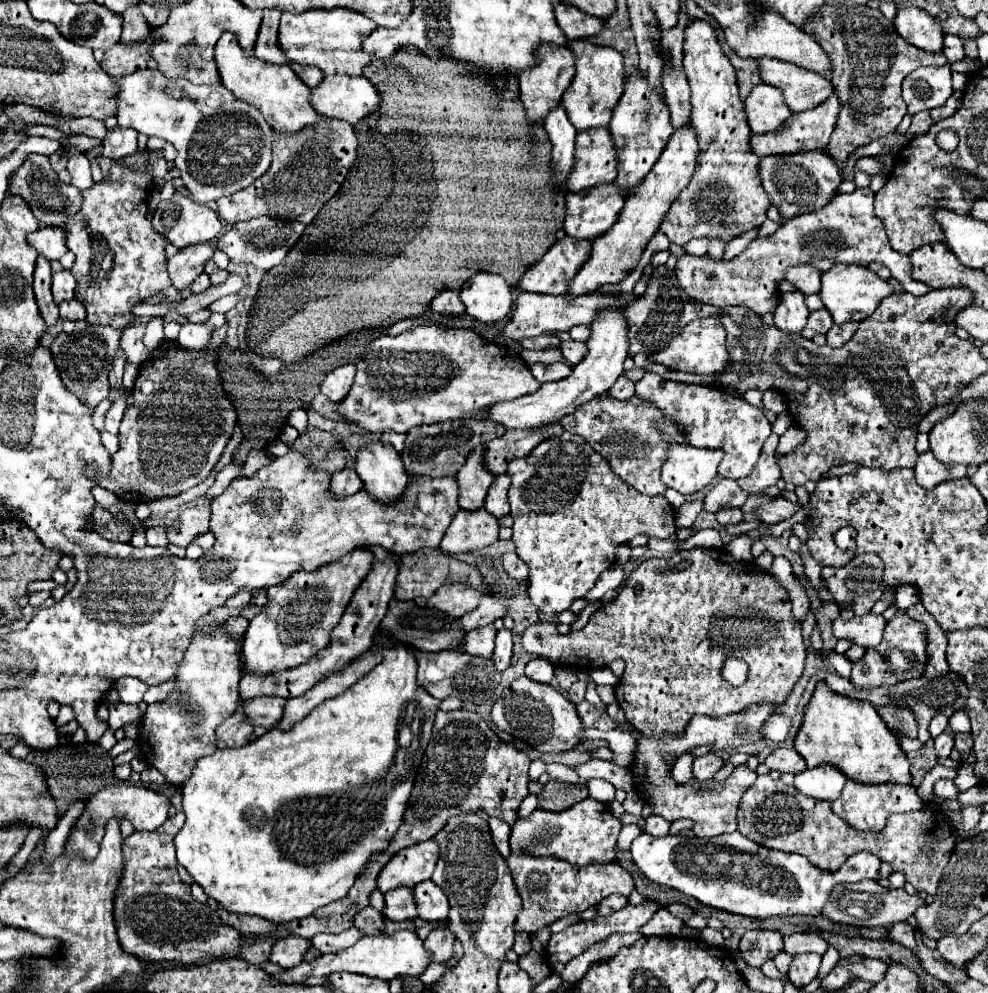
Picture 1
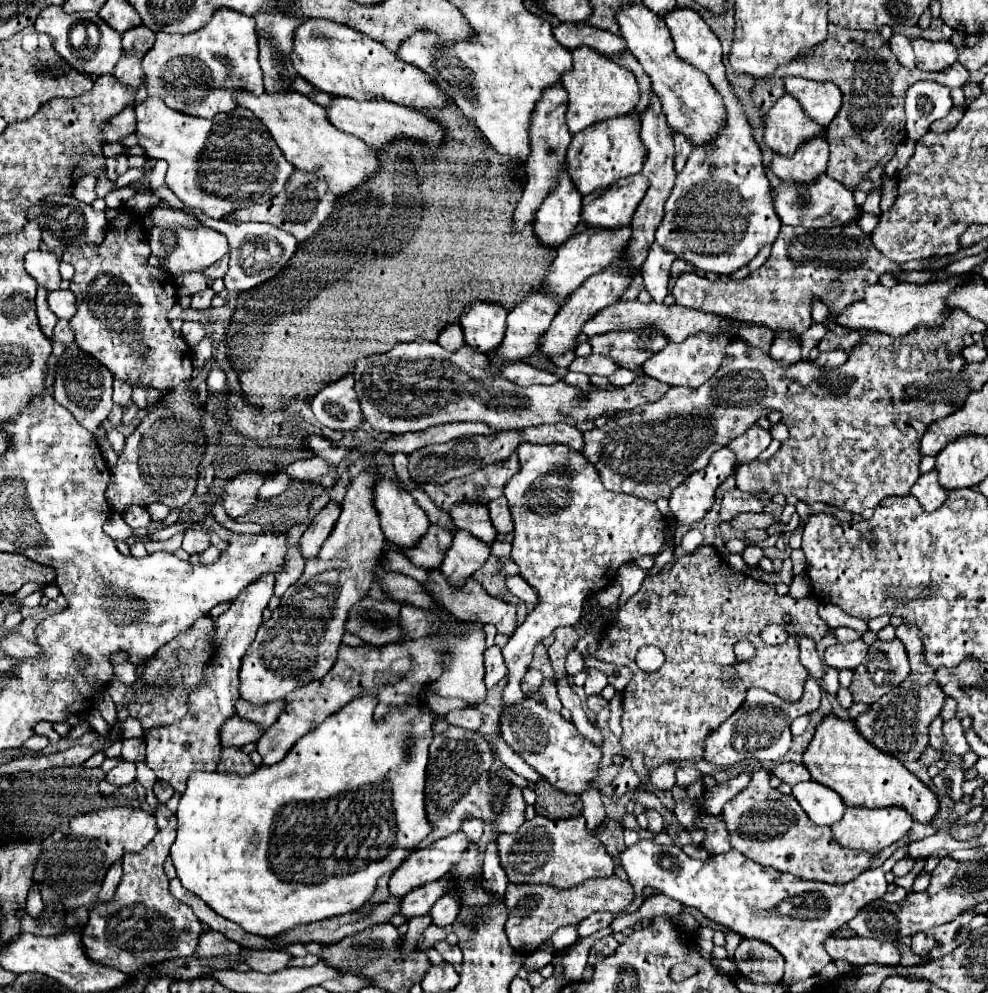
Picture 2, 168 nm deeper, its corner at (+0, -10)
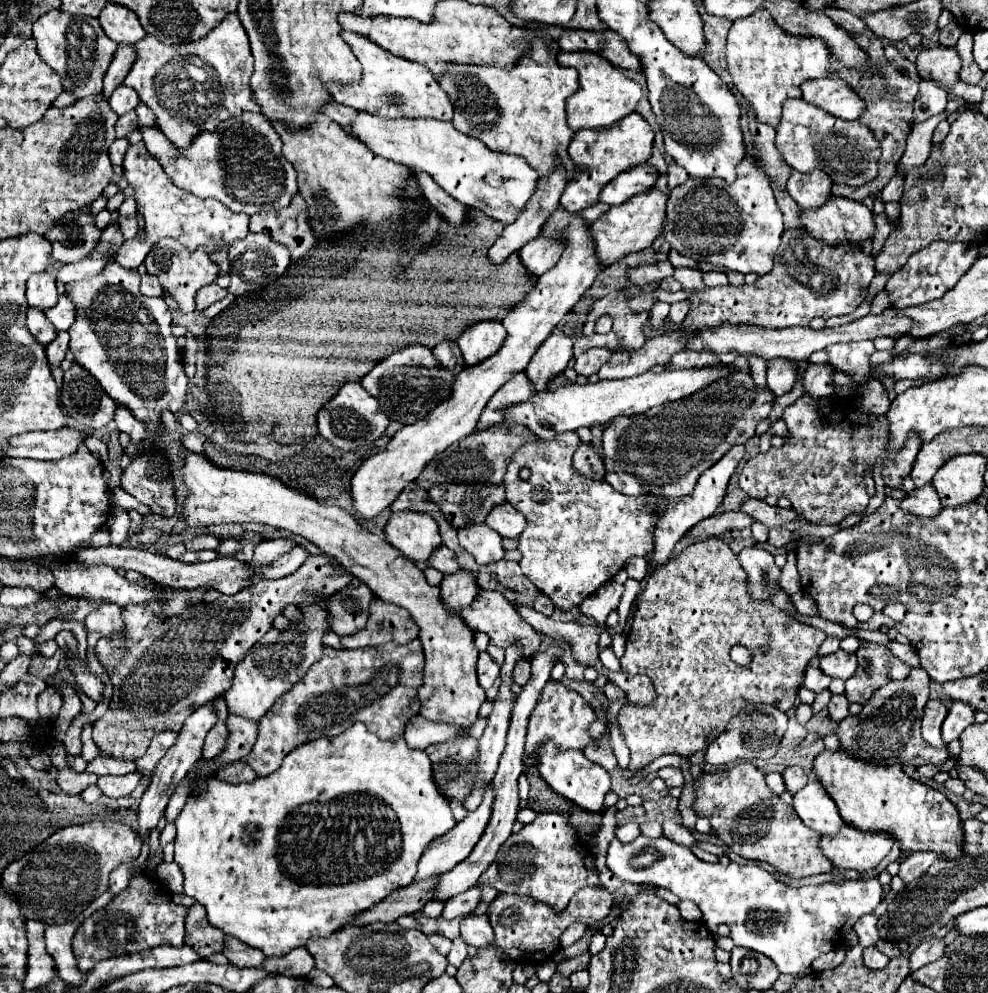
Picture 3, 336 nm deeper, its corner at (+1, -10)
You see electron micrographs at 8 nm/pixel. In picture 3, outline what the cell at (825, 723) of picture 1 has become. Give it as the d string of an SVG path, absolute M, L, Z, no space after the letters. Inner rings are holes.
M822 751L814 761L814 771L836 803L844 823L860 831L892 835L906 857L918 851L932 851L944 859L960 859L966 855L962 849L964 829L956 805L944 793L910 779L900 765L874 767L842 751Z

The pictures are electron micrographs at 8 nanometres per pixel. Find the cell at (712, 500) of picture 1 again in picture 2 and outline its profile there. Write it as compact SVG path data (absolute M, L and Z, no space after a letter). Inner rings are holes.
M735 487L733 491L725 491L719 515L723 521L731 521L741 513L761 513L761 511L763 505L757 503L757 499L753 499L753 493L745 493Z

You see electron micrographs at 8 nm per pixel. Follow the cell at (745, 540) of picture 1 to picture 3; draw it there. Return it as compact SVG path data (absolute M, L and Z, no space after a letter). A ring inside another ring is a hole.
M746 547L738 553L738 559L740 559L740 565L746 573L746 583L748 583L748 591L752 595L752 599L770 603L772 595L776 591L780 591L780 583L778 583L780 581L780 567L774 563L774 557L760 547Z

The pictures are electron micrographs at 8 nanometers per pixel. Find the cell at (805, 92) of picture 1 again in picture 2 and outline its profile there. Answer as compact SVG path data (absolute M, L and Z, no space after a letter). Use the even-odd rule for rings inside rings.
M785 77L785 91L799 101L805 115L827 127L841 107L841 91L833 83L819 83L803 77Z

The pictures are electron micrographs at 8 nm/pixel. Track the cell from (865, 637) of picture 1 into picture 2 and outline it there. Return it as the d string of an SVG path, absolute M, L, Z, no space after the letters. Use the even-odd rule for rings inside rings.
M855 639L851 643L835 643L827 647L823 659L835 669L855 669L867 657L867 651L869 645L863 639Z

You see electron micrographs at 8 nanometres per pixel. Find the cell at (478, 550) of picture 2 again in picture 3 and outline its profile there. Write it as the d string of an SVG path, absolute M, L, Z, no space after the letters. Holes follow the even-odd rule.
M458 571L444 577L440 585L440 599L444 607L448 607L448 611L460 615L460 611L466 609L474 601L474 597L476 597L476 581L470 575L466 575L466 571Z

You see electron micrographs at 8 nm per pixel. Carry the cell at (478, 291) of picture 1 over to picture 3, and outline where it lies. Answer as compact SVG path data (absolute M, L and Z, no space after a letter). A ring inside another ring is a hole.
M484 321L468 327L458 339L458 347L466 365L478 365L480 361L492 357L504 343L506 331L498 321Z

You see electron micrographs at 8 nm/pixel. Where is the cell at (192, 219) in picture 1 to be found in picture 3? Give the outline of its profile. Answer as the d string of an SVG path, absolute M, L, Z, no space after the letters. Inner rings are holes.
M160 239L152 251L146 255L146 271L150 275L156 275L164 293L168 293L170 297L174 297L174 301L178 303L180 311L182 313L190 313L194 311L196 303L194 303L194 297L196 297L196 291L204 285L210 285L216 281L220 269L218 265L214 265L208 257L206 251L186 251L176 239Z

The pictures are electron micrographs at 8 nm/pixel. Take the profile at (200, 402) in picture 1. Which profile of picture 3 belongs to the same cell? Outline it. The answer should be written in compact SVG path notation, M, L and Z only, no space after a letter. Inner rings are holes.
M140 455L122 473L122 489L162 517L176 513L170 467L164 455Z

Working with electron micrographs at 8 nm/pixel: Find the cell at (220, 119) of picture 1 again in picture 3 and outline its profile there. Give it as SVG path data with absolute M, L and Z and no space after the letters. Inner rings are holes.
M244 113L218 125L214 133L200 133L188 149L176 149L158 127L144 127L142 139L158 157L164 171L184 191L196 197L212 197L232 213L256 215L288 207L298 191L296 171L282 155L282 139L260 113Z

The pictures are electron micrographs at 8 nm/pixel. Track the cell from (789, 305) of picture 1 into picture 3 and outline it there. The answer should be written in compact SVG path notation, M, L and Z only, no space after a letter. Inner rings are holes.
M772 359L772 367L768 367L768 387L770 391L780 397L792 391L796 383L796 371L792 371L792 361L788 359Z

